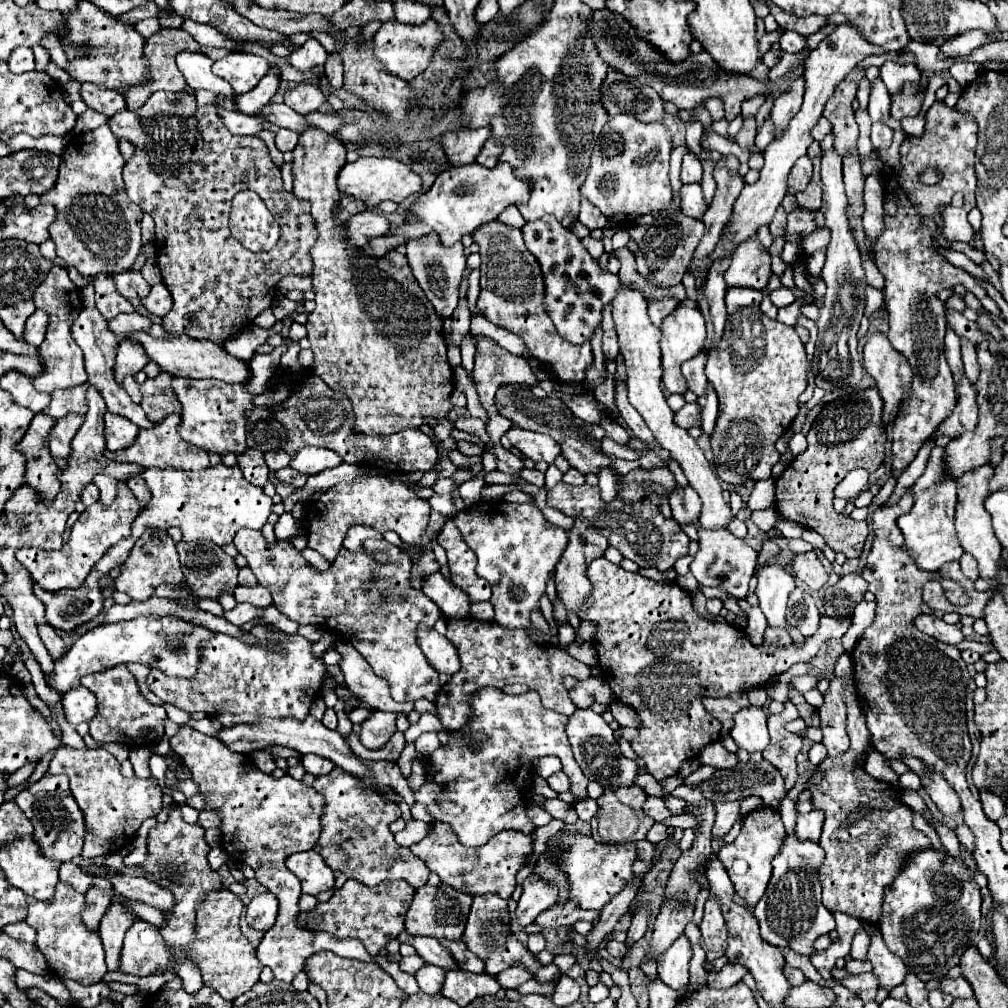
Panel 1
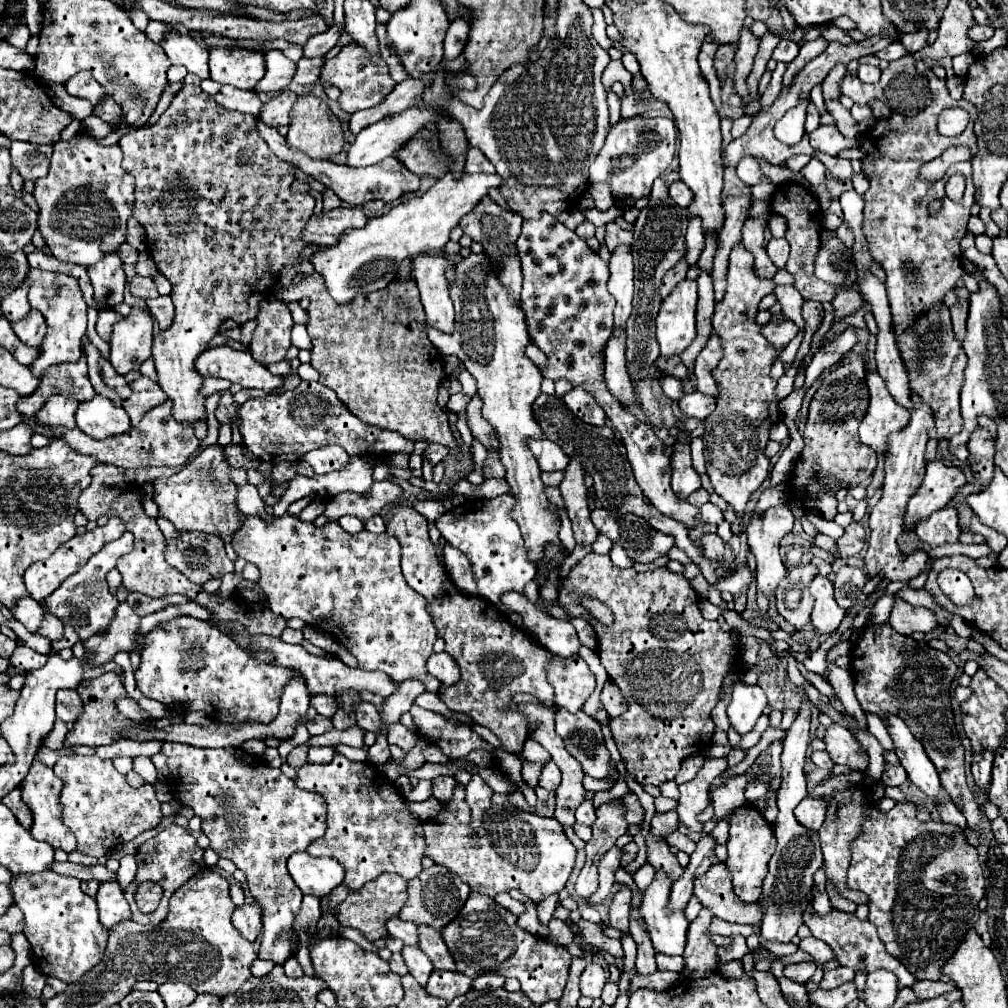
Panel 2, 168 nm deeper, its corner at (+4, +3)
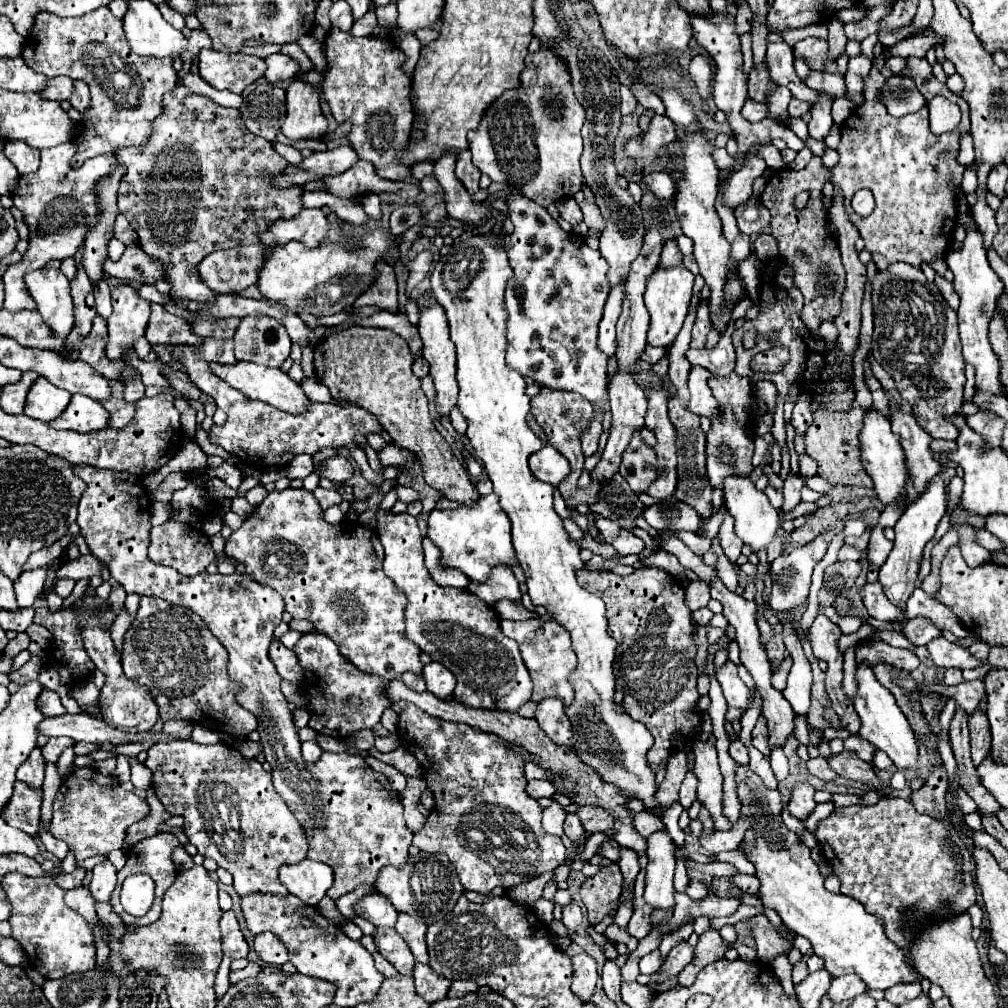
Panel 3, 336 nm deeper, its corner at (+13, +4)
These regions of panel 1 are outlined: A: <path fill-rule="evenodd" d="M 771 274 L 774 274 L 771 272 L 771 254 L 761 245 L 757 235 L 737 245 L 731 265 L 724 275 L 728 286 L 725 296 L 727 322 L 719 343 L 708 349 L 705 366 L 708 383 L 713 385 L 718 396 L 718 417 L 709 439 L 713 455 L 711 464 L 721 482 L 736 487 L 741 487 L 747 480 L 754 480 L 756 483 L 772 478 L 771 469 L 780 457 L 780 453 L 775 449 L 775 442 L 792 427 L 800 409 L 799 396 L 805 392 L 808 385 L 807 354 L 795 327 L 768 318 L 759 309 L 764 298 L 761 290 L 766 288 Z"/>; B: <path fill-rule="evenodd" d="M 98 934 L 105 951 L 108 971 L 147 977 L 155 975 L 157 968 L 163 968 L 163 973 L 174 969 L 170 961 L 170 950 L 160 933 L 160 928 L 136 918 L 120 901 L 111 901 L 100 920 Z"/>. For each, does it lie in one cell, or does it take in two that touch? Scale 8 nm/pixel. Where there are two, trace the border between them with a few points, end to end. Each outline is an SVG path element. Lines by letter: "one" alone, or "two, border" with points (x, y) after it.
A: two, border (728, 287), (749, 287), (760, 290)
B: two, border (137, 918), (124, 934), (120, 948), (118, 970)

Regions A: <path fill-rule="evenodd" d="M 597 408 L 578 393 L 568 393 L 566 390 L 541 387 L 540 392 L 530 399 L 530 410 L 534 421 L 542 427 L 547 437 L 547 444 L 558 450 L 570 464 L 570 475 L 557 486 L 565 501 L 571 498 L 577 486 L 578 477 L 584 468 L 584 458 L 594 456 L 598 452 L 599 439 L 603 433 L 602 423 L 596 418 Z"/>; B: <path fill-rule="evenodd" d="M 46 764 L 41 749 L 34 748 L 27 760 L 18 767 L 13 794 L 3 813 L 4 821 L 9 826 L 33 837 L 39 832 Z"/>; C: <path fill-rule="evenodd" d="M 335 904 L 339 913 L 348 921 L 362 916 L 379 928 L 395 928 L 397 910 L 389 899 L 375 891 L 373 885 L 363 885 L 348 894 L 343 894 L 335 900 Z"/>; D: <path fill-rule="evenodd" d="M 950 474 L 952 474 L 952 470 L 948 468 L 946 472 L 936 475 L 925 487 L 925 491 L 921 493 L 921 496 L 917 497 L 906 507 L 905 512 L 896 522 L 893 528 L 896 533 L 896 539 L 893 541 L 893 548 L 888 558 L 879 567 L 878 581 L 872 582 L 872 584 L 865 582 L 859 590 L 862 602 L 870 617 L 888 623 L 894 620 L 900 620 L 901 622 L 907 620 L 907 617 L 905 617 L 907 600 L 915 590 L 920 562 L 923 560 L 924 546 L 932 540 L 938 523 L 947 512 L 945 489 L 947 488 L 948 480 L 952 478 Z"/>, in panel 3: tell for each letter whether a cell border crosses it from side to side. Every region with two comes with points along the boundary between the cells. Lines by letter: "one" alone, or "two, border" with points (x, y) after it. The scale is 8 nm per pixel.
A: two, border (596, 418), (584, 429), (580, 436), (580, 446), (585, 456)
B: two, border (17, 781), (25, 781), (34, 788), (41, 788)
C: two, border (375, 891), (366, 893), (352, 906), (357, 915)
D: two, border (878, 580), (883, 593), (904, 611)

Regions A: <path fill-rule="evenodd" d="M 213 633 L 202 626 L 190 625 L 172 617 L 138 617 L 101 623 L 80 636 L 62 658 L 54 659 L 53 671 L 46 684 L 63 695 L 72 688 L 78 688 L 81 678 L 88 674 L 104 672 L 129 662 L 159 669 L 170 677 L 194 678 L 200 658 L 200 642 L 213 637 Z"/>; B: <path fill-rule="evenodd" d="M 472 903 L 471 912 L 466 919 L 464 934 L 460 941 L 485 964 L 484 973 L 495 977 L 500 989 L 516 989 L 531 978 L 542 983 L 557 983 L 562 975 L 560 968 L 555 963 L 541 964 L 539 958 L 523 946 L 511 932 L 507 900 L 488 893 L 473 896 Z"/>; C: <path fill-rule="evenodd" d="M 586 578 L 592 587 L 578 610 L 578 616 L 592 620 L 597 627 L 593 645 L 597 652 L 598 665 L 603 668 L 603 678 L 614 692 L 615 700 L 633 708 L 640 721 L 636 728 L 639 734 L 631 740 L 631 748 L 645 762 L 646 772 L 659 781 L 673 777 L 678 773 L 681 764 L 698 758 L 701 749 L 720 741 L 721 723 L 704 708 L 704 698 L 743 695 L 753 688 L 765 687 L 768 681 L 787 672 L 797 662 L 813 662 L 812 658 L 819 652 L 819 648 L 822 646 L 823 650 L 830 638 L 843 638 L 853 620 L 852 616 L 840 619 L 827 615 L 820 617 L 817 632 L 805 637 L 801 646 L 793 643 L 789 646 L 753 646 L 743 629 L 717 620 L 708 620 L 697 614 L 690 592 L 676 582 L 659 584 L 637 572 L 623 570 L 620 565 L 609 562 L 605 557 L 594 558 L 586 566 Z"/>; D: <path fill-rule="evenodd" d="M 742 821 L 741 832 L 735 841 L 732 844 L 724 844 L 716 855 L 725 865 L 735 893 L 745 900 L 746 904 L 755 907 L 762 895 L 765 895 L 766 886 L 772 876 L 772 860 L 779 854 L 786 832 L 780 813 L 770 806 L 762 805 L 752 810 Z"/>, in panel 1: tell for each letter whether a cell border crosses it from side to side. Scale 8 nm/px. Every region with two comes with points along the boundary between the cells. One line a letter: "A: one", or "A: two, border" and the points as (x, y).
A: one
B: two, border (496, 977), (501, 971), (511, 966), (524, 967), (531, 977)
C: one
D: one

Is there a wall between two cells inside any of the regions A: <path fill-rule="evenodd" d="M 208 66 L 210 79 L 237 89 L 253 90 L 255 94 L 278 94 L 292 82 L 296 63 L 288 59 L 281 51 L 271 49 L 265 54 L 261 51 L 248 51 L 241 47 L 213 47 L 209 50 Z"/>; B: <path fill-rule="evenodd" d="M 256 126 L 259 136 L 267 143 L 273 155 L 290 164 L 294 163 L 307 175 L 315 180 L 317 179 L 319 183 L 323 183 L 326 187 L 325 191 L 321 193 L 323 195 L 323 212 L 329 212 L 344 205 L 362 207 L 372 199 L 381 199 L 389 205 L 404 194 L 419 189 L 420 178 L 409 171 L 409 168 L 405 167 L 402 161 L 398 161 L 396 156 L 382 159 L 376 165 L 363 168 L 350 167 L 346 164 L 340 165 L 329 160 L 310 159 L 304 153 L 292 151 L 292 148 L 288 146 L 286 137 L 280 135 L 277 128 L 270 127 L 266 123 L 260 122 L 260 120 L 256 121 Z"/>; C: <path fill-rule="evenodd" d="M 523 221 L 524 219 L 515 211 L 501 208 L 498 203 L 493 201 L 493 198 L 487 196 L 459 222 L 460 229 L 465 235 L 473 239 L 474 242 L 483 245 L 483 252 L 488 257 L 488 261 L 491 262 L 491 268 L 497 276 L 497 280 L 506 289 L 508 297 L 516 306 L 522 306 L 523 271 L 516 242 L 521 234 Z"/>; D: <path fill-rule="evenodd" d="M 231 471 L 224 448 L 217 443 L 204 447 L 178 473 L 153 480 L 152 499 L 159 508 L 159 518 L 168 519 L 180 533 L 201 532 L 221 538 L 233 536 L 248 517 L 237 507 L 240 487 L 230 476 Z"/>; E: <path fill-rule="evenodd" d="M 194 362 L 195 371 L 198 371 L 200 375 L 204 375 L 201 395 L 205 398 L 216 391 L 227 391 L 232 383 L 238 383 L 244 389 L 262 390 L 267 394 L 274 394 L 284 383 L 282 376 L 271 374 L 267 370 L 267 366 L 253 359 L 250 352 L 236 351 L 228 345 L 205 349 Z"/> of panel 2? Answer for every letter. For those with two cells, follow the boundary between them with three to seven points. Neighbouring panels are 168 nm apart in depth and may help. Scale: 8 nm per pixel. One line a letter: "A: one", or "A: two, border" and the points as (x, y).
A: two, border (264, 54), (264, 74), (254, 85), (253, 89)
B: two, border (326, 189), (331, 190), (345, 204)
C: one
D: one
E: two, border (203, 376), (226, 378), (231, 383)

